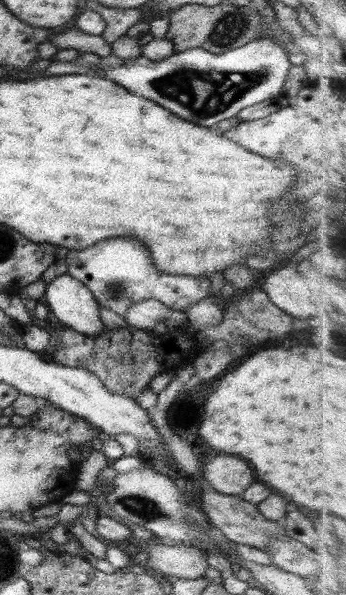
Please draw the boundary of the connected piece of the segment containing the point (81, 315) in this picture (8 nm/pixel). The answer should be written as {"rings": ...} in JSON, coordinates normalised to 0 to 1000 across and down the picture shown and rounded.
{"rings":[[[205,462],[162,464],[130,477],[124,508],[156,533],[225,560],[272,566],[301,555],[289,516],[266,491]]]}

